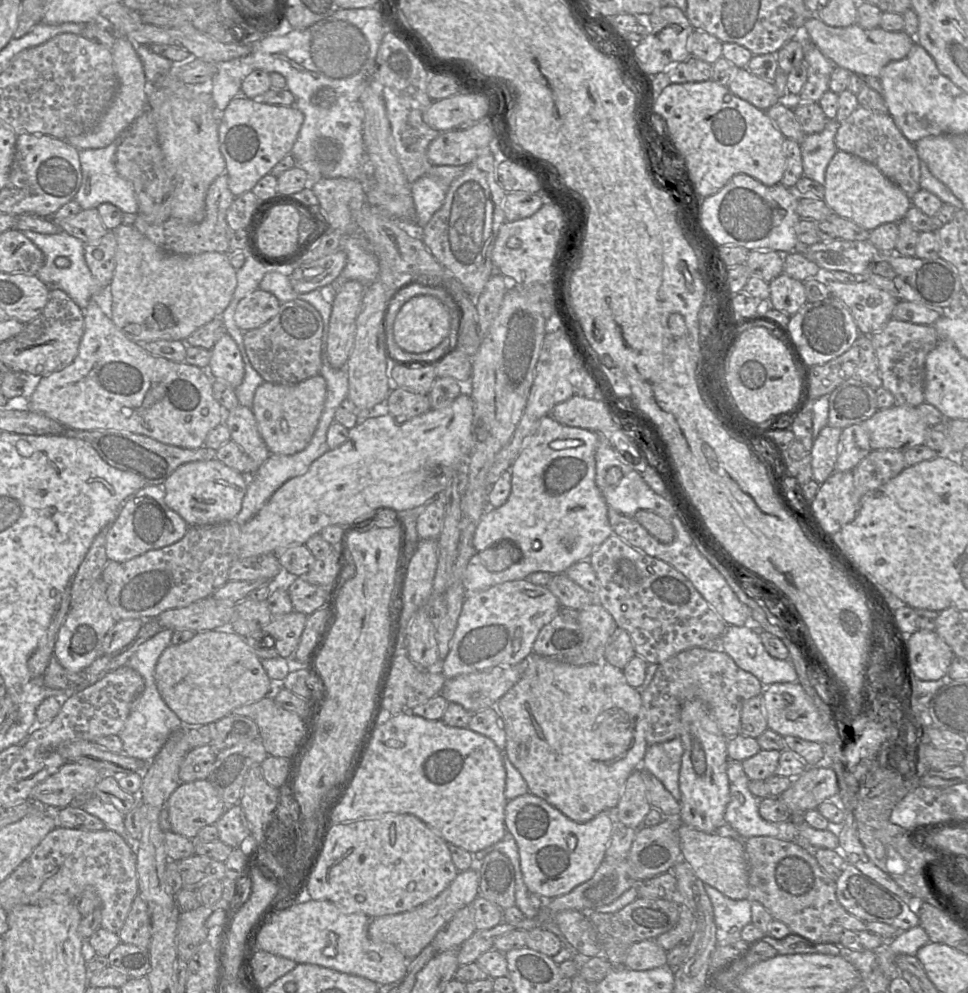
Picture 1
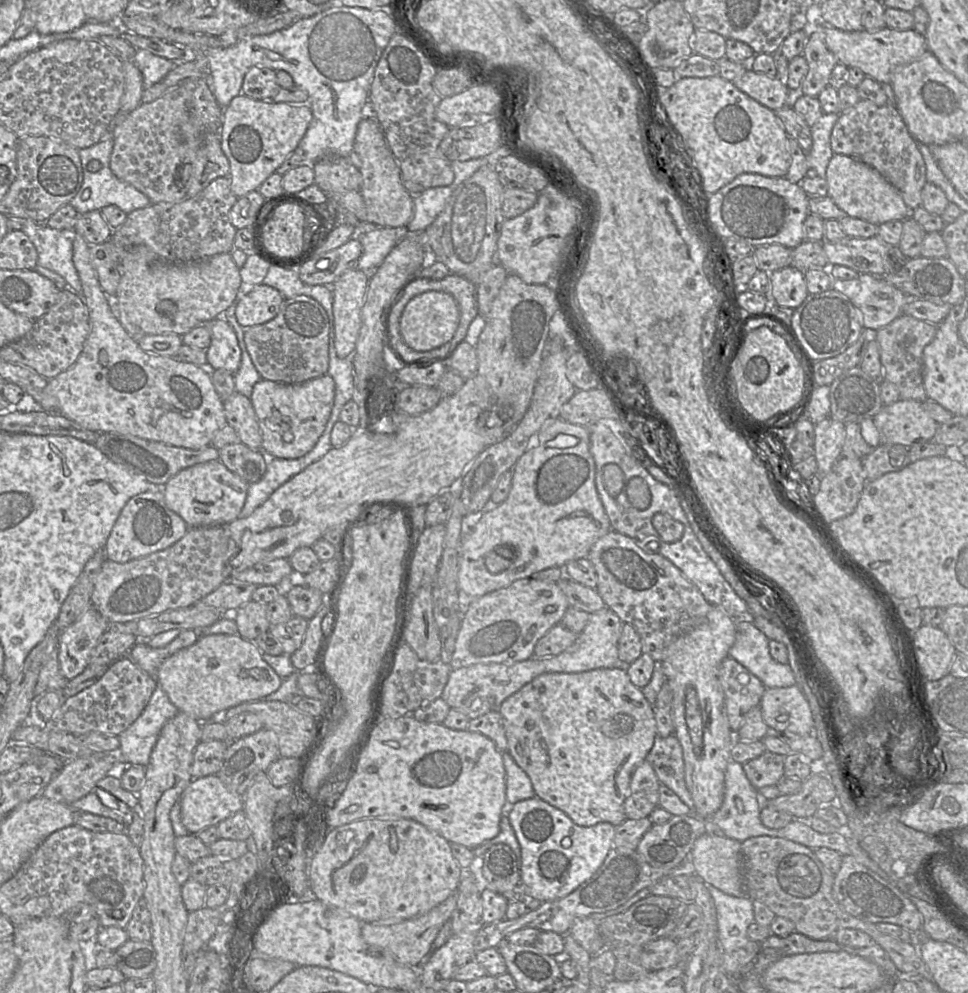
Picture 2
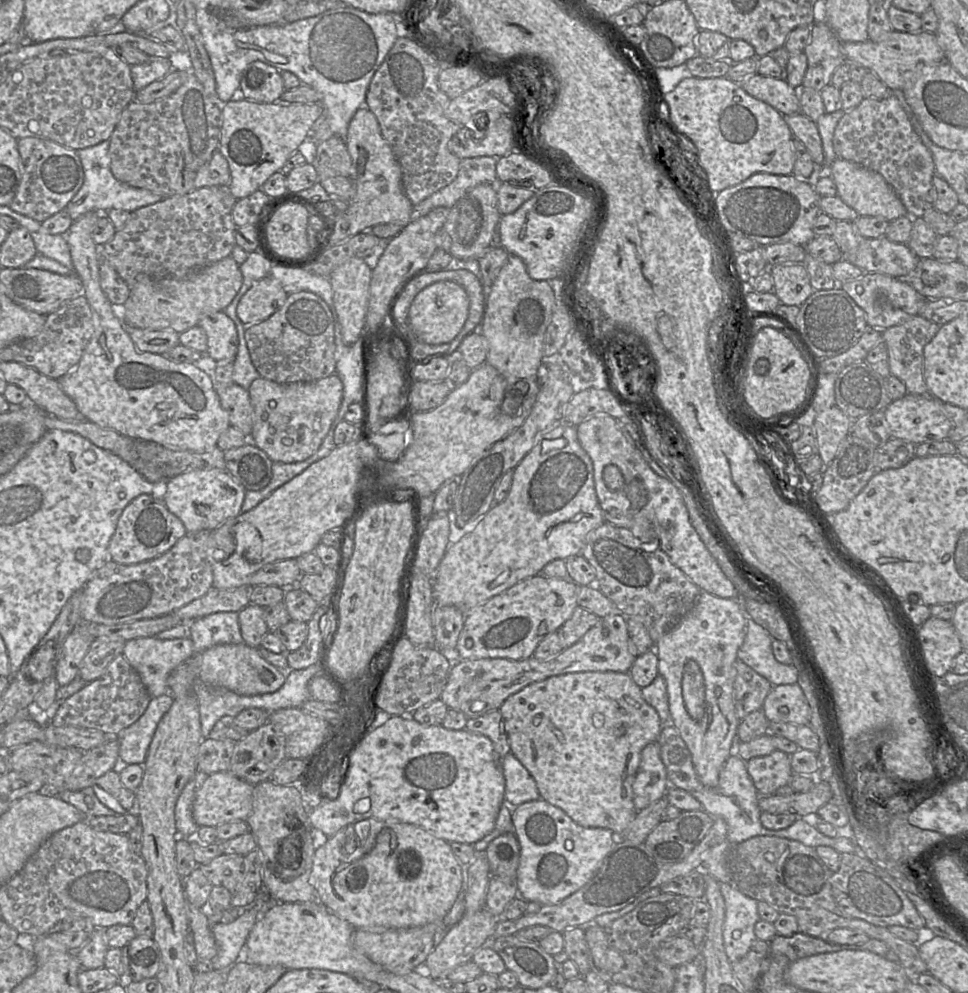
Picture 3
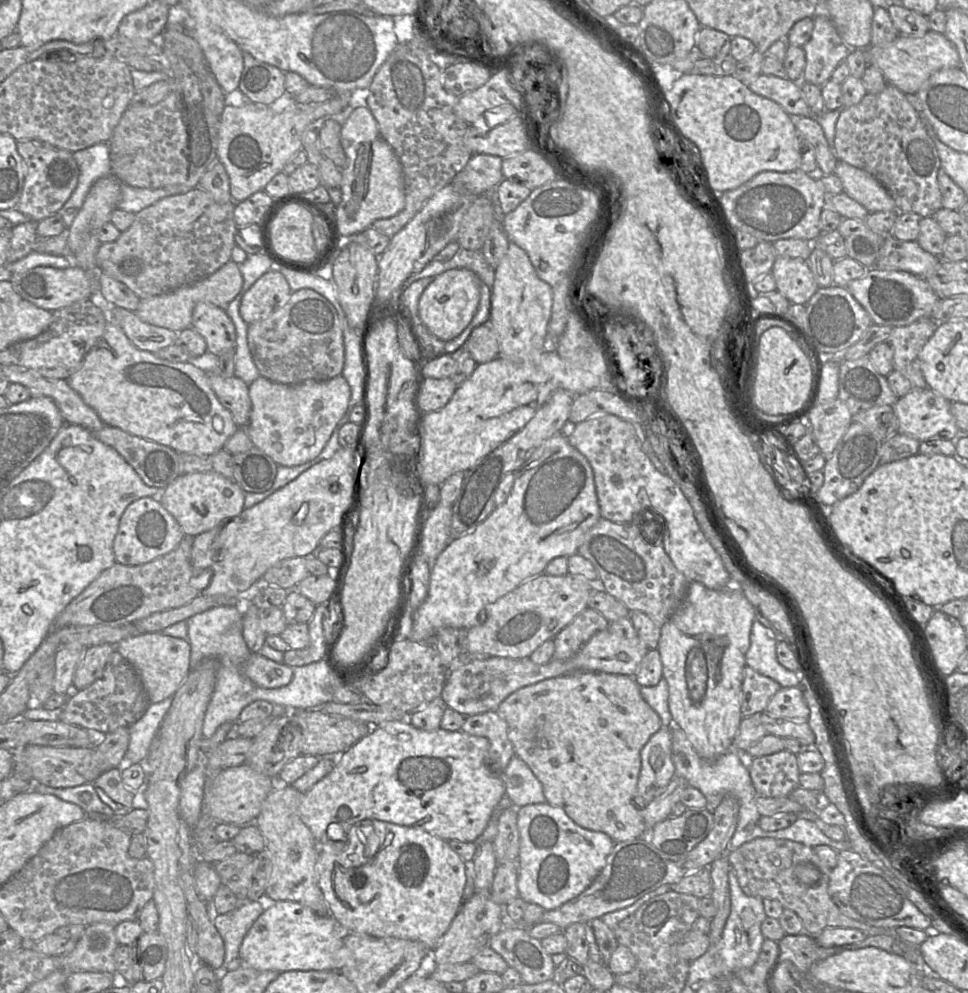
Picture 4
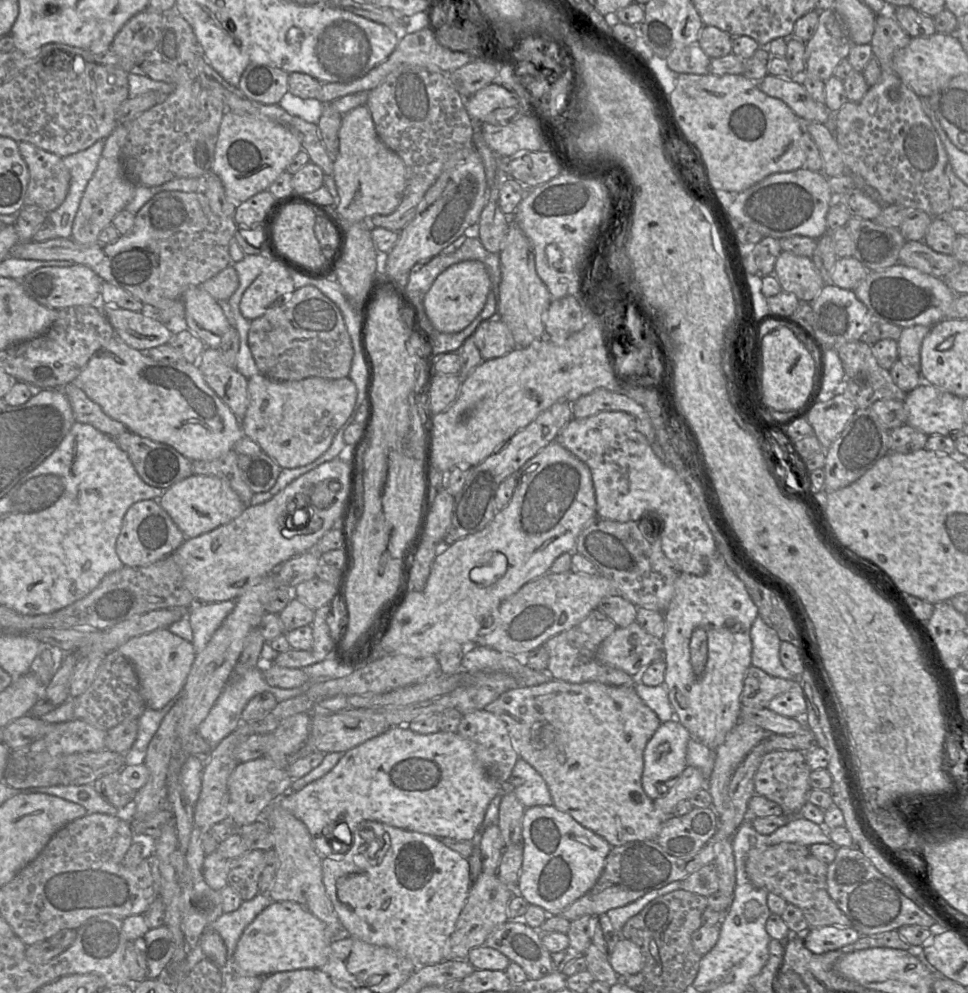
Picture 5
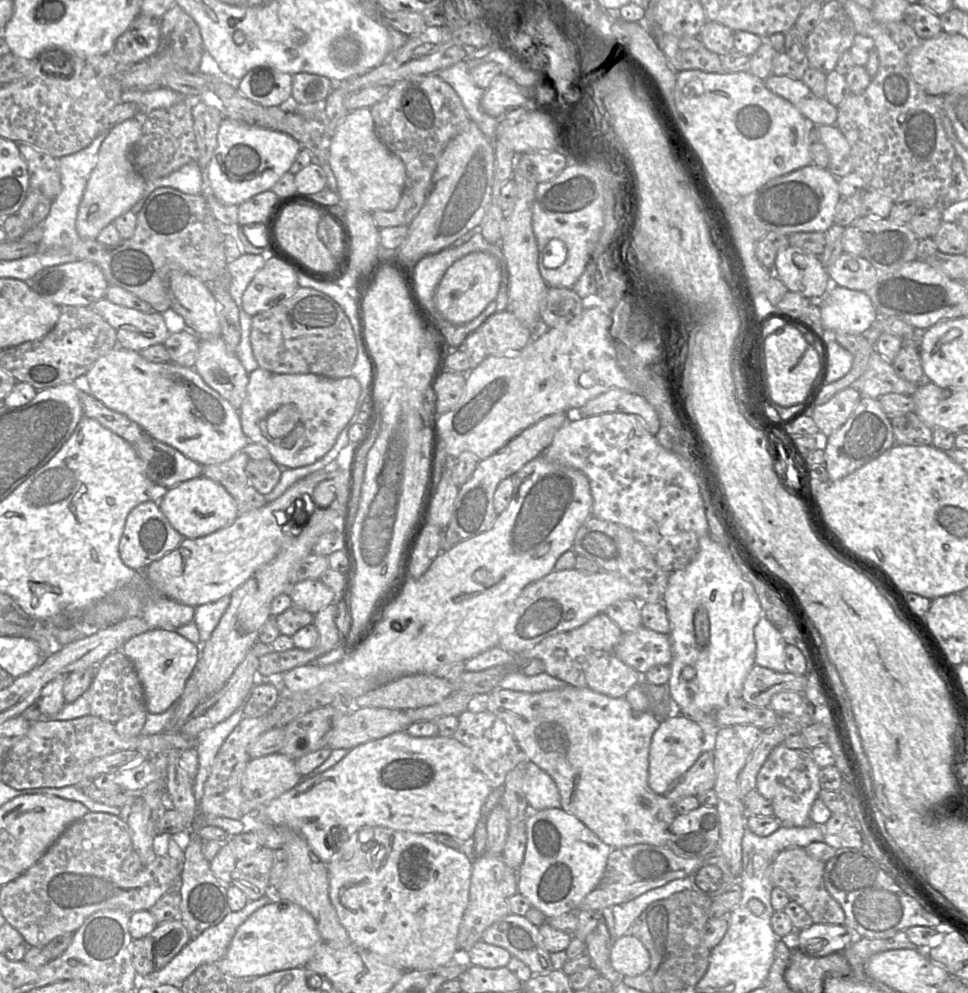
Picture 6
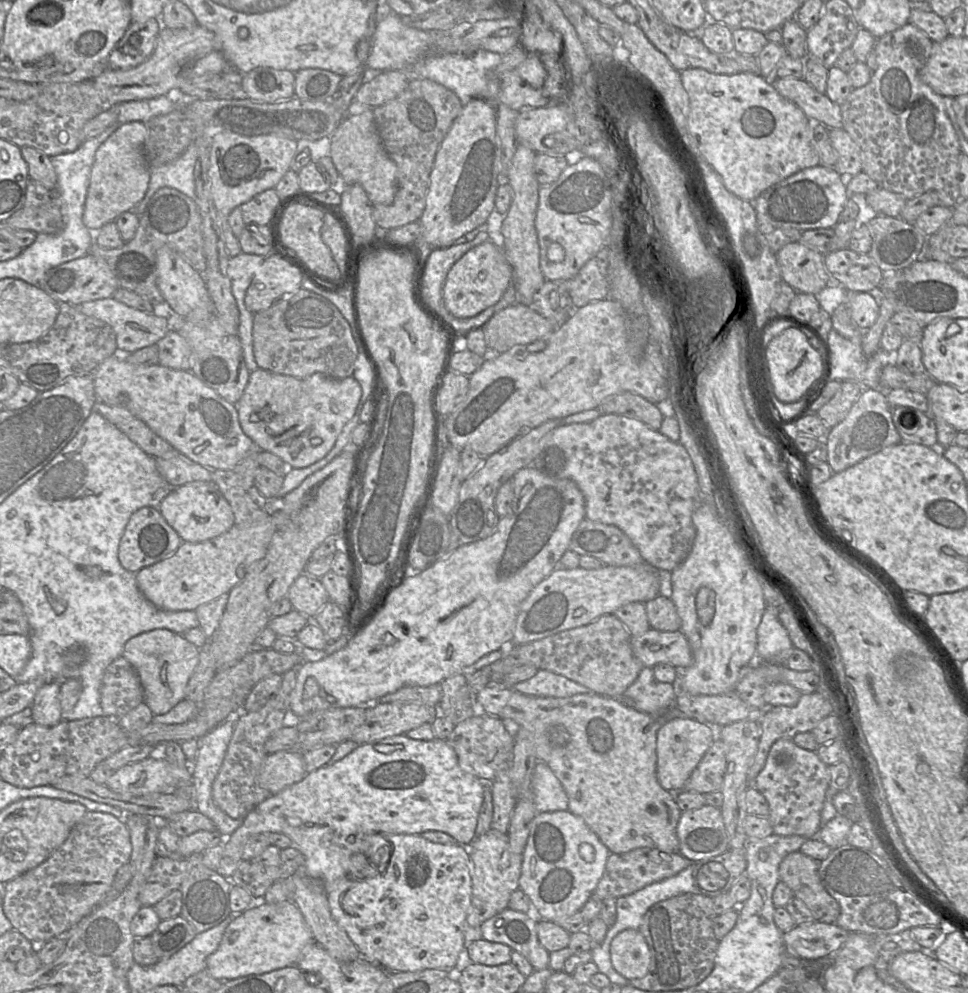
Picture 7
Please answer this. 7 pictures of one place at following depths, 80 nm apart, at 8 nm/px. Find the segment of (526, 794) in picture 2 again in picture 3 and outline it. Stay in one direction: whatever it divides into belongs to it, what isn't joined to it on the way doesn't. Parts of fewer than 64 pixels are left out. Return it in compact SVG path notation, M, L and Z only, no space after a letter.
M510 752L501 760L505 779L505 800L513 806L540 799L534 778L522 763Z

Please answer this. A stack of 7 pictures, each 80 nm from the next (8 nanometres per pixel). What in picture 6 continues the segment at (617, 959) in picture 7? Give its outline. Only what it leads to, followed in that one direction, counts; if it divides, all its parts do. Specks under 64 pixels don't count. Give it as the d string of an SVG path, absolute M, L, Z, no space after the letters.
M626 933L611 945L610 963L621 976L638 976L650 967L650 954L635 936Z

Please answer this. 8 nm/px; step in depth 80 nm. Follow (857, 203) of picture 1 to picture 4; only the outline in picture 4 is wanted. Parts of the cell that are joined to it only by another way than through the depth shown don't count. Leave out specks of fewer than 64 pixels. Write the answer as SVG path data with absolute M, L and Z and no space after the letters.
M838 161L834 174L843 185L843 192L864 206L869 213L897 210L896 203L885 187L870 173Z

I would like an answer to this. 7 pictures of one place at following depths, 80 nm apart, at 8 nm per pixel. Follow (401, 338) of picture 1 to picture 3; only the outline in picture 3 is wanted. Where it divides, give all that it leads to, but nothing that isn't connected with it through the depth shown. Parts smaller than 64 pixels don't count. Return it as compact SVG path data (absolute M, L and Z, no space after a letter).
M440 281L421 290L412 301L408 319L415 337L422 343L450 343L464 326L469 311L469 299L462 286L453 281Z

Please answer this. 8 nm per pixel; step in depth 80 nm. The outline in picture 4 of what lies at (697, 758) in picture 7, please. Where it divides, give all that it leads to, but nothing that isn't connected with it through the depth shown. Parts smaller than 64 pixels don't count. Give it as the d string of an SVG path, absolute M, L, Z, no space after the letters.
M662 726L641 750L641 769L637 782L639 795L645 803L650 803L663 793L675 775L671 729Z

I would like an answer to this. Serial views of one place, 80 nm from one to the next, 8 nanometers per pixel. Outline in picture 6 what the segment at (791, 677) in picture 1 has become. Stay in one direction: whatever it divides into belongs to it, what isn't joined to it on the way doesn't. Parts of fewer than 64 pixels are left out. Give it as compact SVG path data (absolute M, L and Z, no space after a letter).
M761 616L754 627L755 664L775 672L787 672L784 662L786 643L779 631Z

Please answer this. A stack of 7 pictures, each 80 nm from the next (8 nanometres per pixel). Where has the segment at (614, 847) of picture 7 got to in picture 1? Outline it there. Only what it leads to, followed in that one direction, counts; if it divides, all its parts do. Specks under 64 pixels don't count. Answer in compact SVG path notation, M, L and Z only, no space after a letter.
M534 652L524 661L526 662L526 669L522 677L496 704L496 710L500 714L501 724L506 733L505 751L512 765L526 781L530 793L544 799L571 820L585 823L603 811L614 810L615 812L627 779L635 769L642 765L648 748L641 690L629 685L622 669L605 661L575 666L563 659L548 658Z

